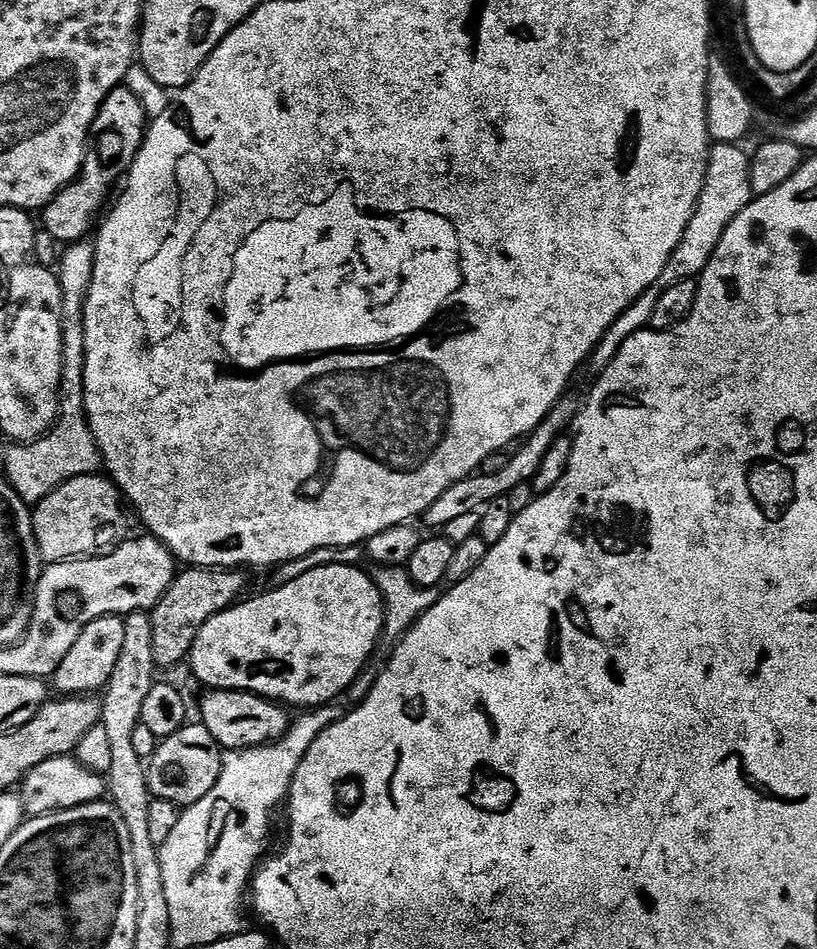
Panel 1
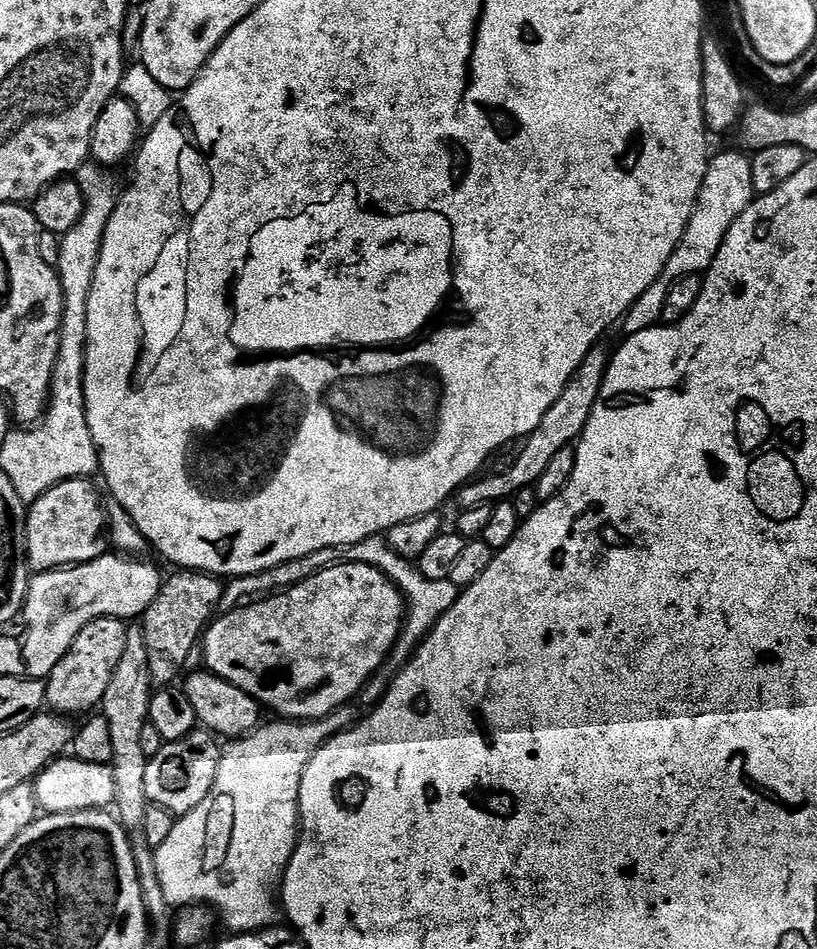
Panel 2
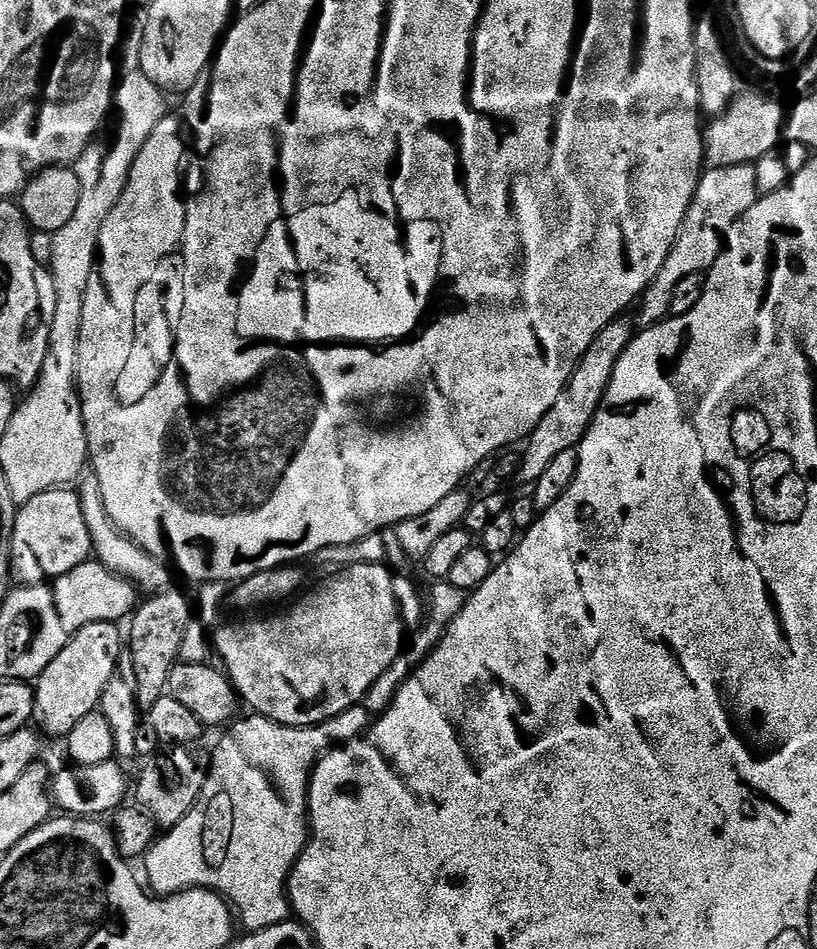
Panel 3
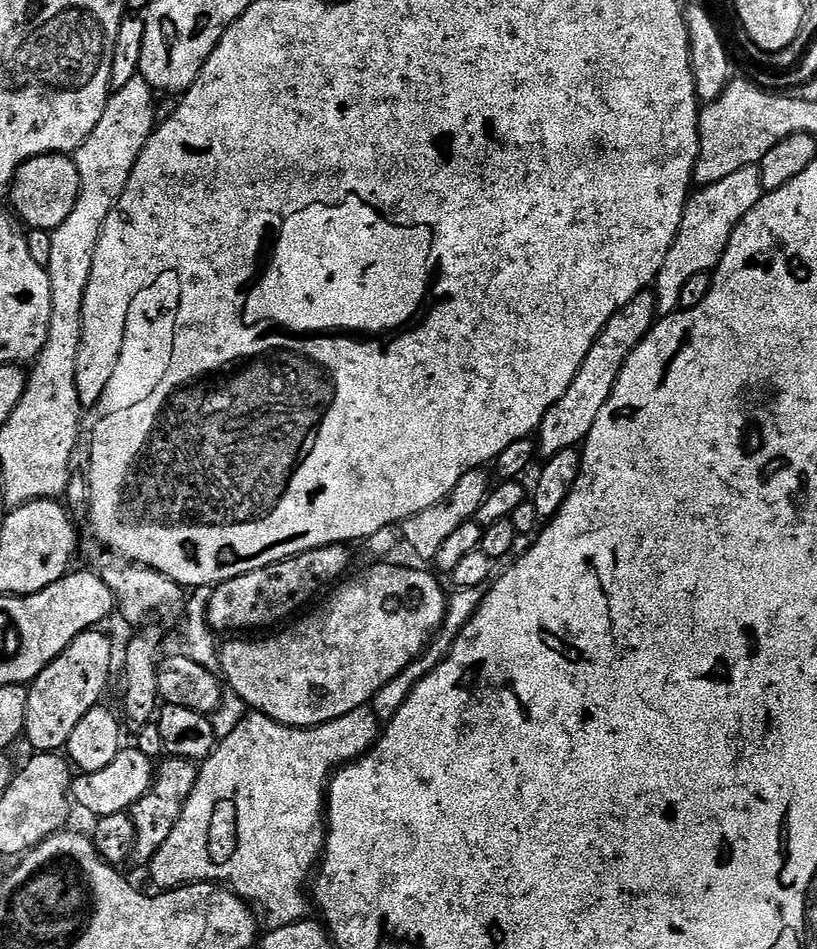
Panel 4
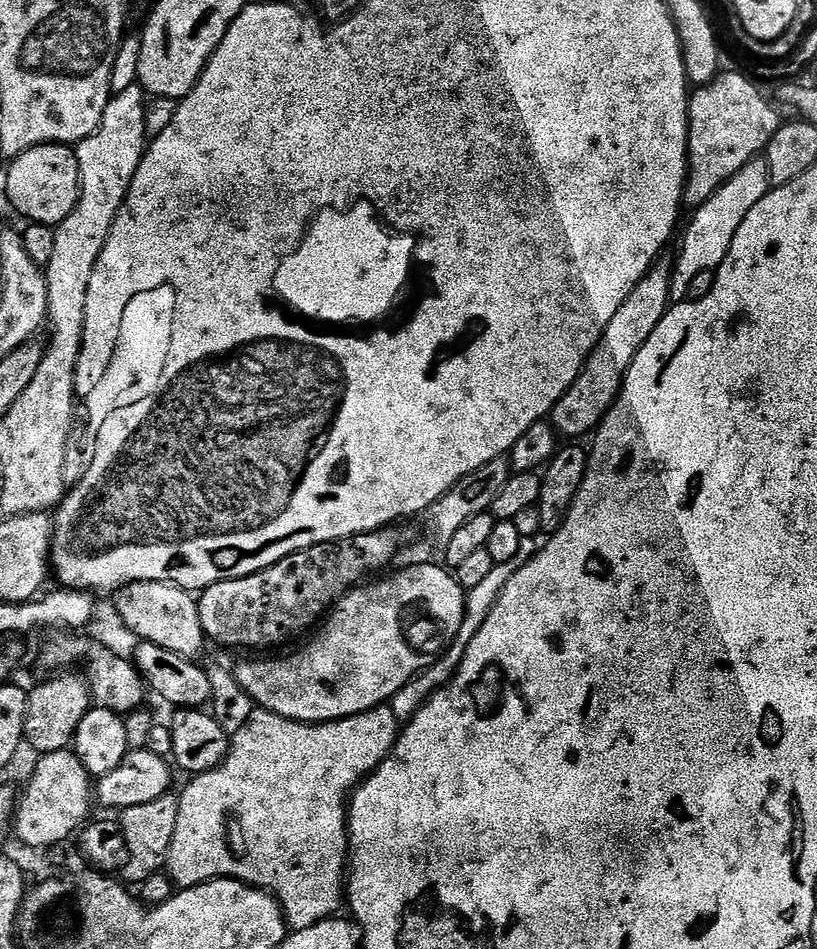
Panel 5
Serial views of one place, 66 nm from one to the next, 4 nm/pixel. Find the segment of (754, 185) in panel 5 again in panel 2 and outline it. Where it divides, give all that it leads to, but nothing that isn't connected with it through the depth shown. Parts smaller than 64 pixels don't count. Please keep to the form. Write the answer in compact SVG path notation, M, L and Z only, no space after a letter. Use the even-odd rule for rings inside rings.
M743 151L740 152L720 152L717 156L715 153L709 159L706 178L702 182L702 190L696 199L694 214L674 254L670 254L670 262L666 262L662 274L652 283L650 290L646 290L646 294L642 294L642 298L638 298L634 306L630 306L630 310L622 317L625 337L638 334L647 328L657 327L661 323L662 306L666 302L666 294L670 291L670 286L674 286L678 278L699 276L707 272L714 258L718 258L718 250L722 250L722 242L730 226L734 226L734 222L738 222L740 215L752 205L757 195L754 190L752 156Z

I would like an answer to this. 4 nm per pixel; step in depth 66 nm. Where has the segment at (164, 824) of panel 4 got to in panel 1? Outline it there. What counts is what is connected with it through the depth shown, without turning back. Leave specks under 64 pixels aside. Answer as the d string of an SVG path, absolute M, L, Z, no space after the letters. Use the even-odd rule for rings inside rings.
M189 722L156 745L156 753L147 761L148 788L153 797L187 806L206 798L224 769L224 752L219 742L199 722Z

